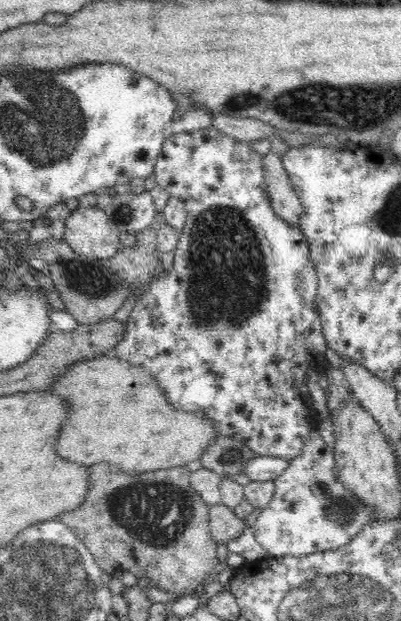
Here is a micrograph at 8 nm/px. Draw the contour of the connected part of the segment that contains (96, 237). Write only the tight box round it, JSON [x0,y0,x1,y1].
[64,205,122,259]

